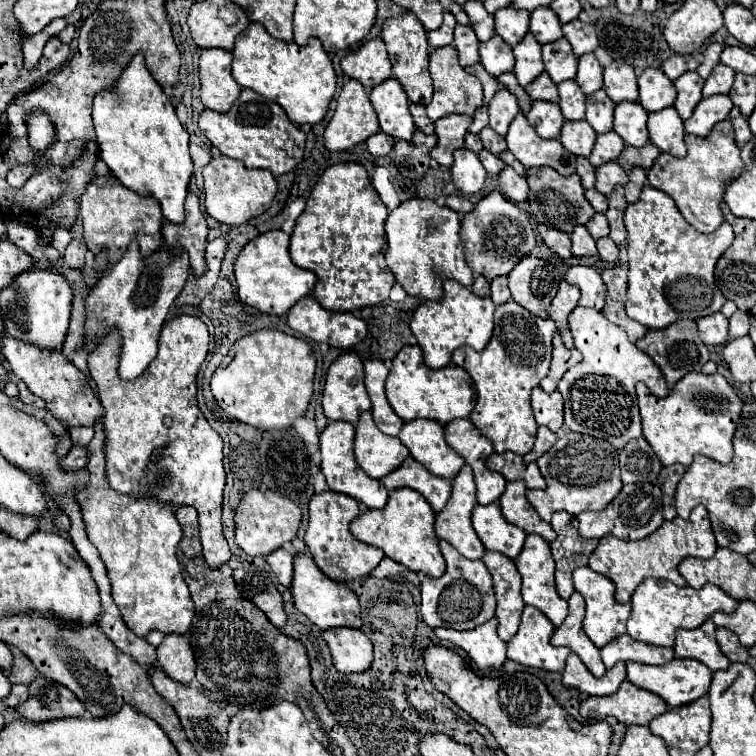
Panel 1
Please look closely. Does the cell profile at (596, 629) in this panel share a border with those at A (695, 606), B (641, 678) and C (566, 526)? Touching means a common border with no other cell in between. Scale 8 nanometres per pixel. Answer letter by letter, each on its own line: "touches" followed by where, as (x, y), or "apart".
A: touches (628, 616)
B: apart
C: touches (572, 574)

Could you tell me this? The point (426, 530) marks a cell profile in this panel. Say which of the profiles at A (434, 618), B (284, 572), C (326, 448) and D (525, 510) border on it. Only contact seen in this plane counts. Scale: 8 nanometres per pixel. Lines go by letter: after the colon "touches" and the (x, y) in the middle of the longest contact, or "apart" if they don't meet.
A: touches (444, 562)
B: apart
C: touches (382, 506)
D: apart

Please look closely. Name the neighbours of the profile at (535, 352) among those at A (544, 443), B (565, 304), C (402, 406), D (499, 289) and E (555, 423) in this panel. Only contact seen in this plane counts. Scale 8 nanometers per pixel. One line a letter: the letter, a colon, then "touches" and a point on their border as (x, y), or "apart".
A: touches (534, 441)
B: touches (553, 322)
C: touches (472, 383)
D: touches (504, 302)
E: touches (531, 407)

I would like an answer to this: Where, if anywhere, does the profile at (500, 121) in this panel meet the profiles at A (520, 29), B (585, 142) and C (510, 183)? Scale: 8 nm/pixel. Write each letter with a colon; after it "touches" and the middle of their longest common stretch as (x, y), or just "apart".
A: apart
B: apart
C: apart

